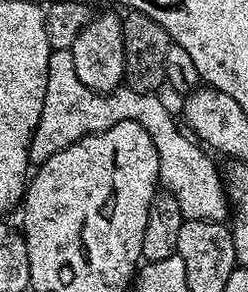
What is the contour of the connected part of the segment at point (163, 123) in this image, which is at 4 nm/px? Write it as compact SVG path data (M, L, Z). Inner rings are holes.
M52 50L45 81L45 105L41 105L41 121L31 136L31 163L43 163L53 153L73 145L93 133L101 133L121 121L133 121L149 133L159 158L159 177L162 186L177 197L184 219L208 219L214 223L224 222L229 215L229 196L224 176L215 168L212 156L171 116L171 111L159 100L158 94L136 93L116 89L100 93L89 89L77 77L70 50ZM183 131L184 135L183 135ZM207 155L208 156L207 156Z

